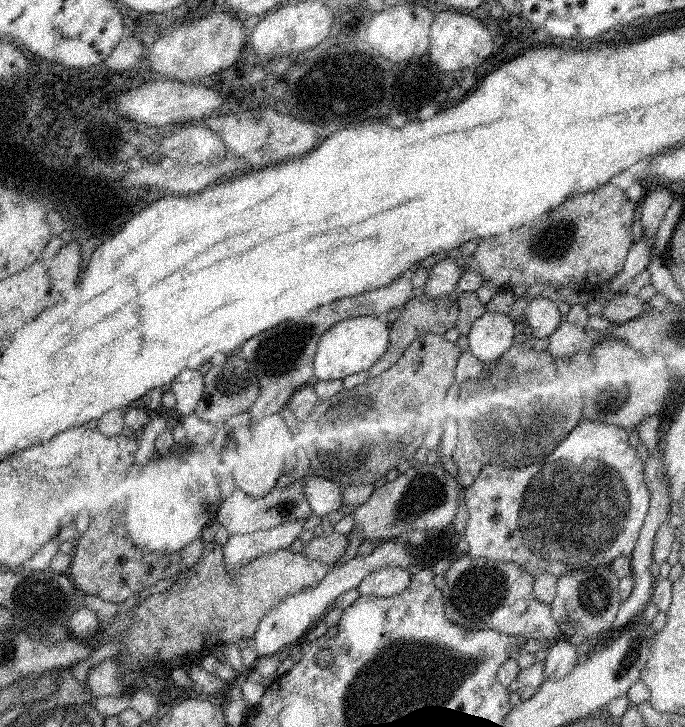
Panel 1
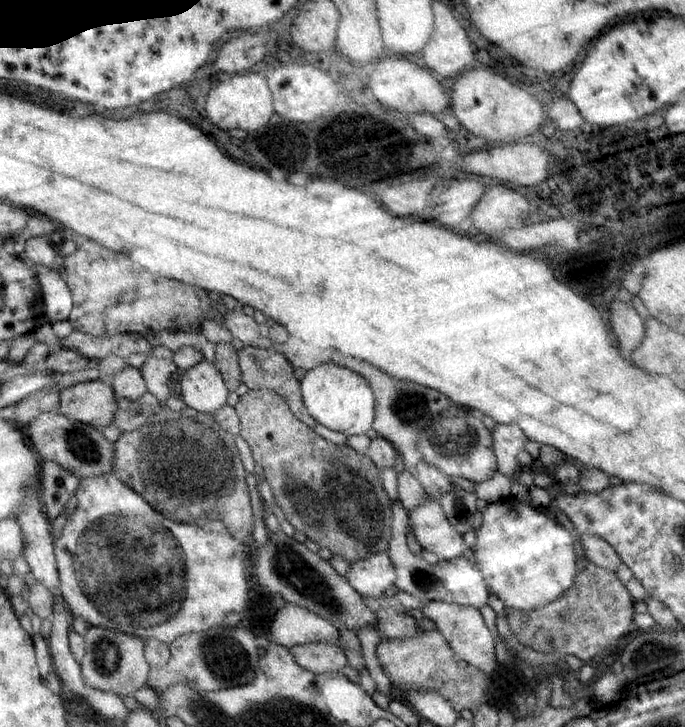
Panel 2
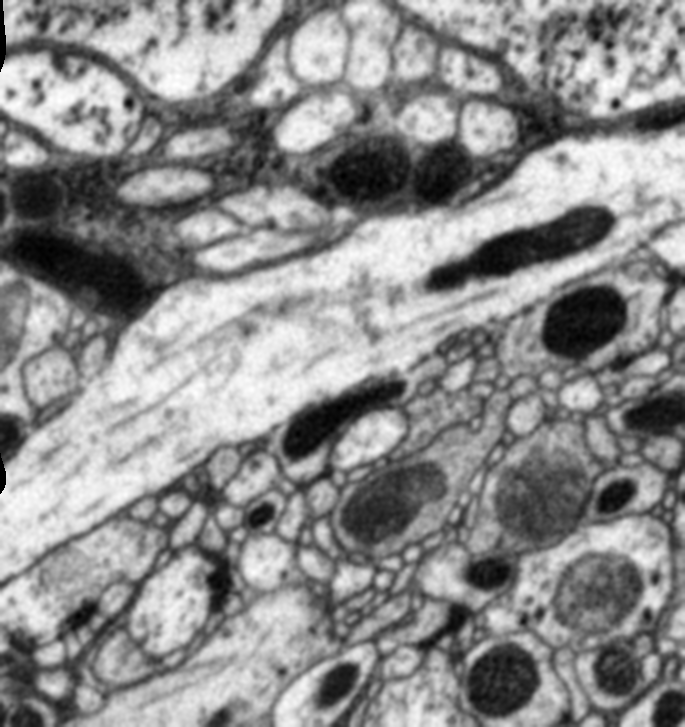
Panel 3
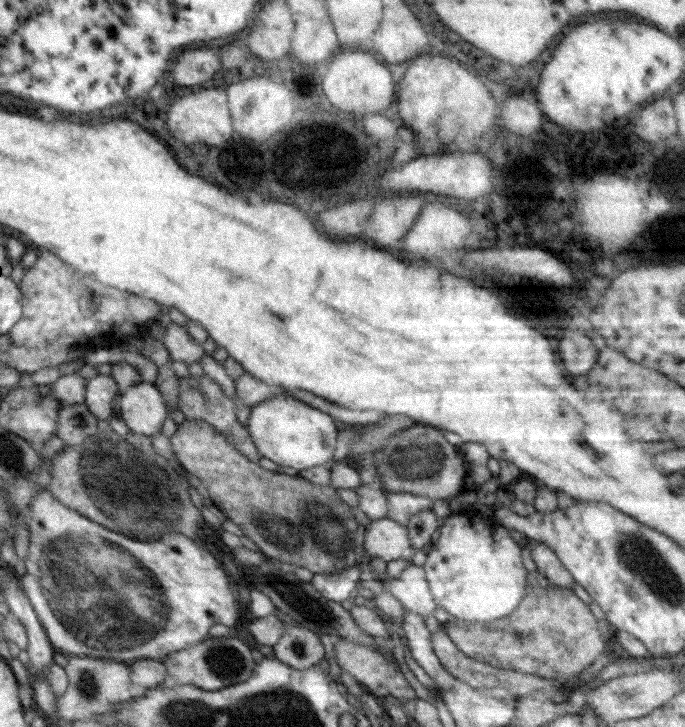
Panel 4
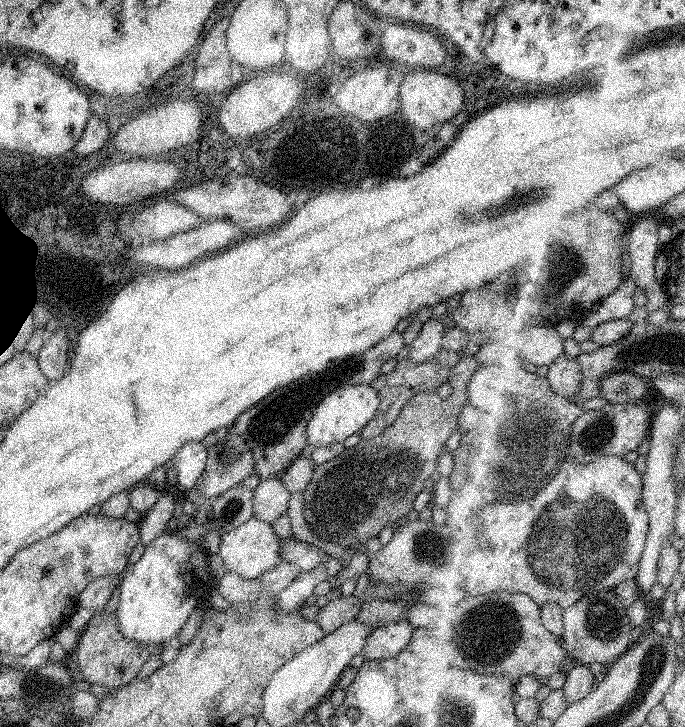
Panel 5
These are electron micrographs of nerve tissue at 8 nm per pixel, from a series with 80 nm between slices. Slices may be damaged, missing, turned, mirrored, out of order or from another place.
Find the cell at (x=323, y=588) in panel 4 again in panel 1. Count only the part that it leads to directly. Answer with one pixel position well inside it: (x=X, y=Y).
(x=323, y=495)

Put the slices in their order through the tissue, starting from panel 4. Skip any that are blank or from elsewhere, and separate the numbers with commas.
4, 2, 1, 5, 3

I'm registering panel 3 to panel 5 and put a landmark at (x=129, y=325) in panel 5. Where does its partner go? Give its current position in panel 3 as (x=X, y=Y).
(x=171, y=329)

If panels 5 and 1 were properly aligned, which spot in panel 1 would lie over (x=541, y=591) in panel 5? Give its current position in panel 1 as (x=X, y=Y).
(x=536, y=557)

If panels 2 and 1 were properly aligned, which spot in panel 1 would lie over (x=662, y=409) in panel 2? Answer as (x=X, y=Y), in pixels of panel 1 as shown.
(x=42, y=351)

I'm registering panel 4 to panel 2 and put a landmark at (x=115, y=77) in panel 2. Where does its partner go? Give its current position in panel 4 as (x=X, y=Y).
(x=80, y=82)

